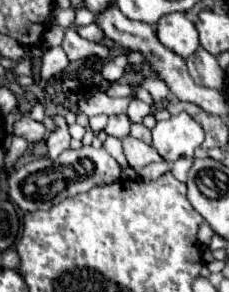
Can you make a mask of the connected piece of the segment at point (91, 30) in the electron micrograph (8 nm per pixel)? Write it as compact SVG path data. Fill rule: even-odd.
M95 22L89 24L89 26L77 26L77 24L73 24L71 28L73 28L81 38L87 38L87 40L93 40L93 42L101 42L101 40L103 40L103 34L99 34L99 28L95 26Z

